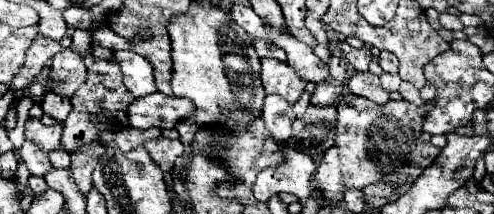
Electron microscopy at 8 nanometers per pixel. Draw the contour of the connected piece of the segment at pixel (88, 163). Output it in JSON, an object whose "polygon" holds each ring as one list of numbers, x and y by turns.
{"polygon":[[92,140,80,152,72,154,70,170,72,170,72,176,74,176,80,192,88,194,92,190,92,172,96,168,100,156,104,154,104,150,106,150,104,144,100,144,98,140]]}

